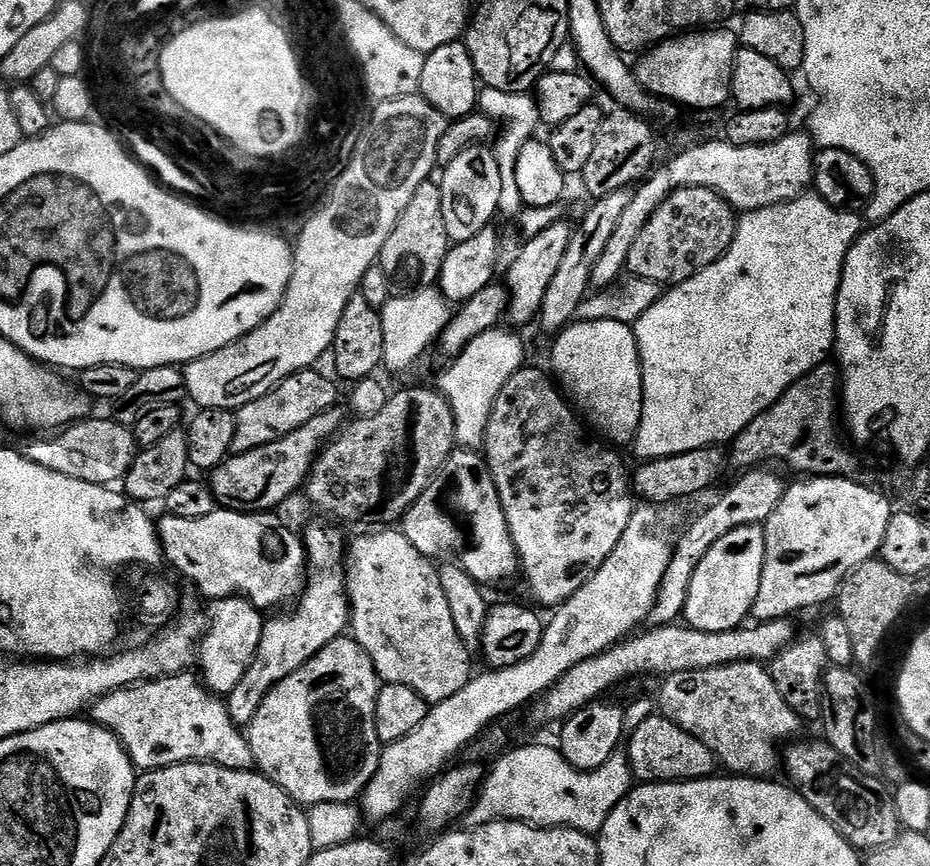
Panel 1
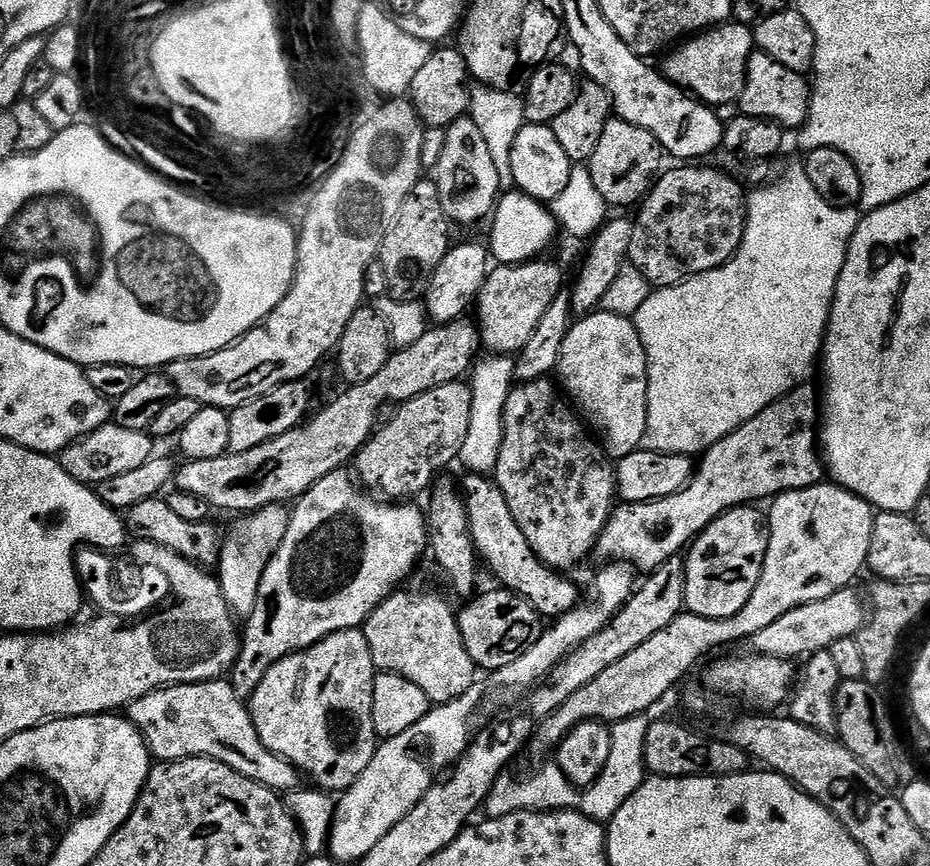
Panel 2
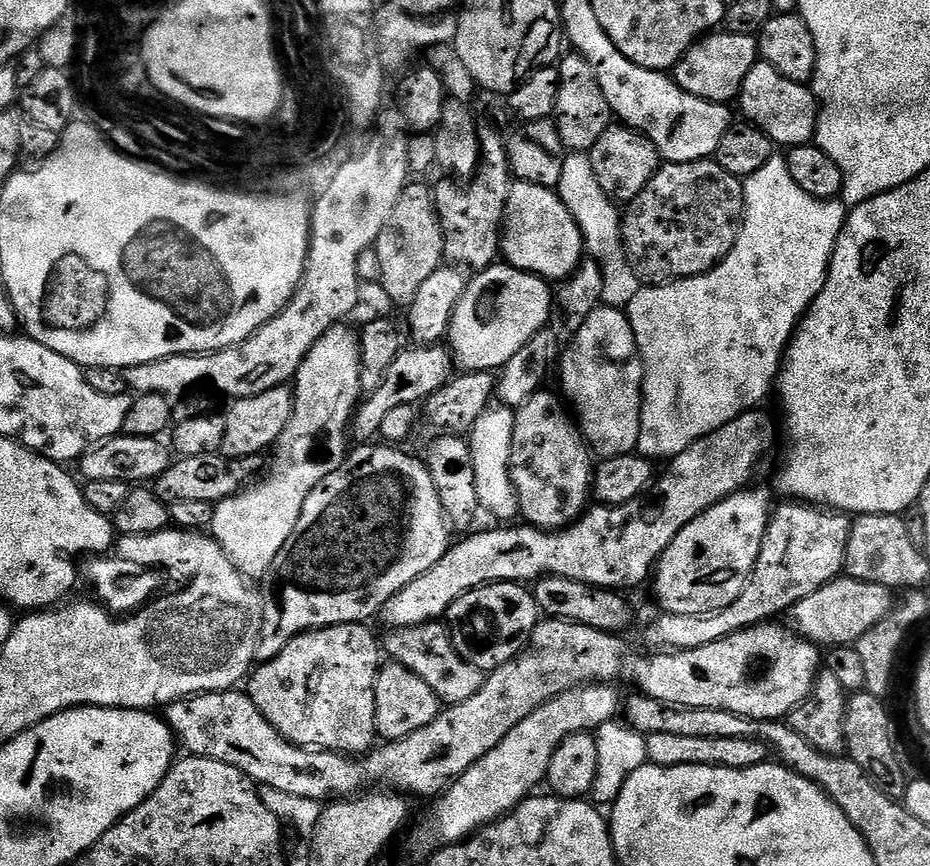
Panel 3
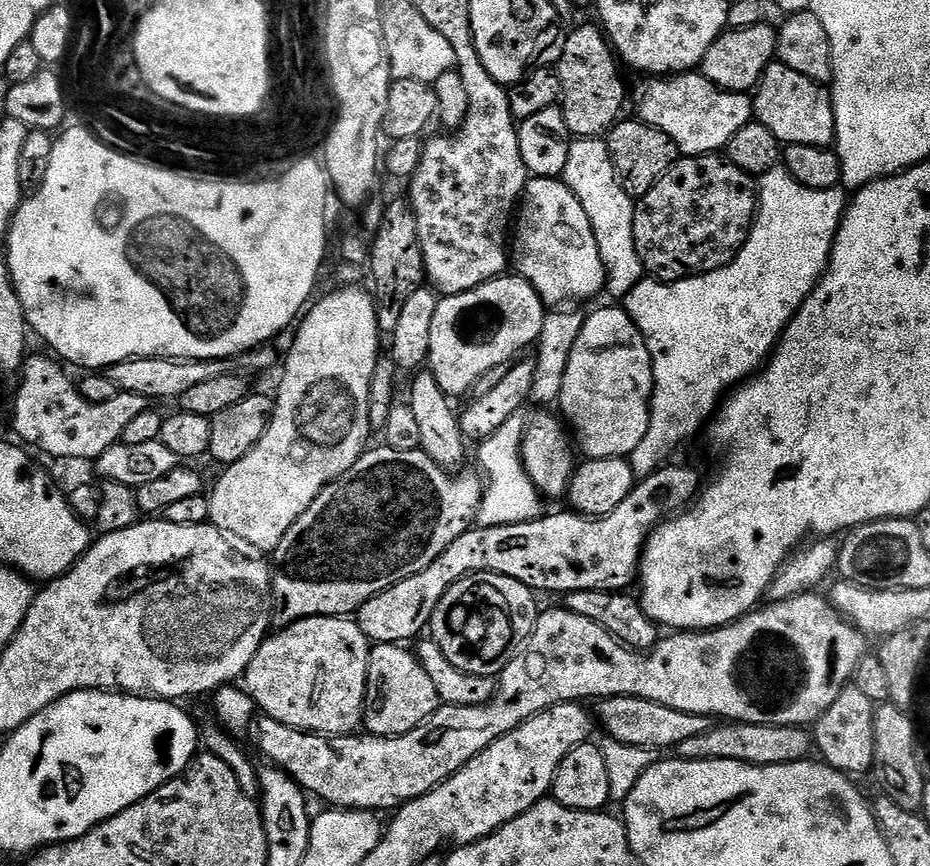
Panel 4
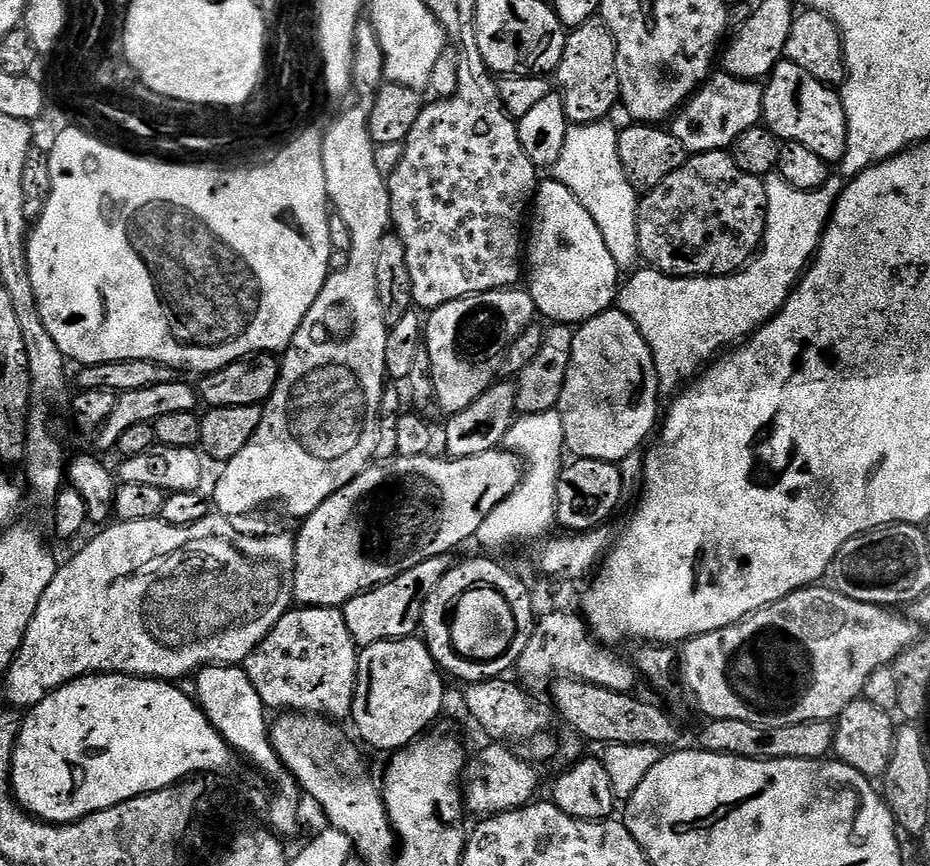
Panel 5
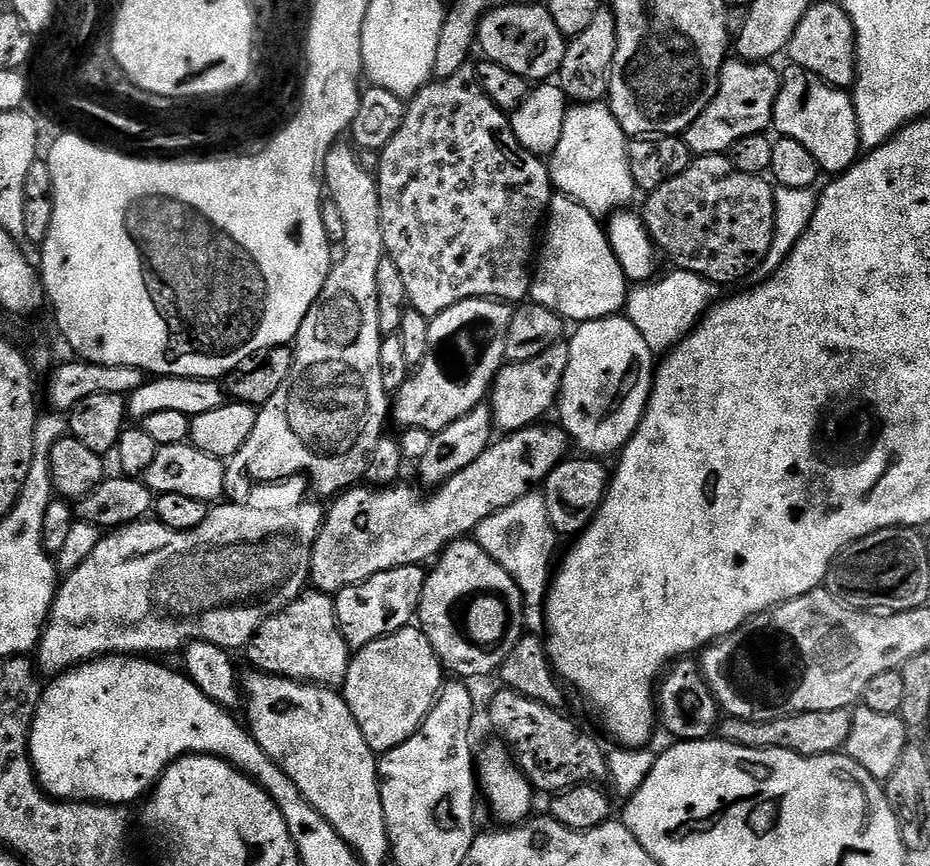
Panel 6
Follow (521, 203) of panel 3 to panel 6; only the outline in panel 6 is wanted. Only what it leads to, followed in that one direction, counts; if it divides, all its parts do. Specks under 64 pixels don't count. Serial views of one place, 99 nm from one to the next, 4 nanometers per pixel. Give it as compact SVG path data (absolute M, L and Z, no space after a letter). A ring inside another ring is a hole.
M553 195L551 202L548 203L546 227L542 232L542 247L539 249L538 263L534 268L531 303L541 304L559 312L568 322L601 320L607 316L617 315L627 305L629 291L630 281L624 274L624 267L612 253L605 225L594 214L590 214L586 206L574 202L568 196Z

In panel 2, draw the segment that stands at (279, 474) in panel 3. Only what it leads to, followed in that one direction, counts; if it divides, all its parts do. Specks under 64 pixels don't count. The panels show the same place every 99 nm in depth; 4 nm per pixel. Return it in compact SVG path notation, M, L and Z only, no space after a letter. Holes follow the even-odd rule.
M271 504L269 508L262 508L255 514L241 515L237 519L240 521L233 526L232 533L223 537L218 579L222 594L237 617L247 618L254 610L254 602L258 602L258 586L262 582L262 574L272 561L282 538L286 538L289 515L287 507Z

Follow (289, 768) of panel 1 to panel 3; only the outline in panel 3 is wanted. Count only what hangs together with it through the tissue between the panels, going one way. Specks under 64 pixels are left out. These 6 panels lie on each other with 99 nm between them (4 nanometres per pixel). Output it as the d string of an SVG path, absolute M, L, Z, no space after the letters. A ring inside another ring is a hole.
M367 623L339 624L303 632L284 647L282 654L263 661L251 673L249 684L246 684L248 697L254 706L258 706L266 722L270 722L270 726L274 726L274 730L278 730L291 744L309 750L339 752L341 756L357 757L372 751L378 740L374 694L376 675L382 667L382 644L368 627Z

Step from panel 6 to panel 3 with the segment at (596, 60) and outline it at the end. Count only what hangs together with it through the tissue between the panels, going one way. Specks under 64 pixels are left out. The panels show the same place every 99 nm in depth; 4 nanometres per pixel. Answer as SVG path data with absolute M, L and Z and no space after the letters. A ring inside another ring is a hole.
M581 54L571 55L565 55L559 65L560 94L556 103L554 123L560 131L565 149L588 154L598 142L598 138L602 138L602 134L606 134L606 130L614 123L614 117L608 96L604 93L592 61Z

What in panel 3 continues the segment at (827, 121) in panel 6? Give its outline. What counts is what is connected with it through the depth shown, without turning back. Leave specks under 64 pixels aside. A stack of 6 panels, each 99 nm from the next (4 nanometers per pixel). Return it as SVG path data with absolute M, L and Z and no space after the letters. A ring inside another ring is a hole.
M758 62L750 70L738 97L743 119L760 128L777 146L808 146L816 139L818 101L807 83L786 78L767 62Z

